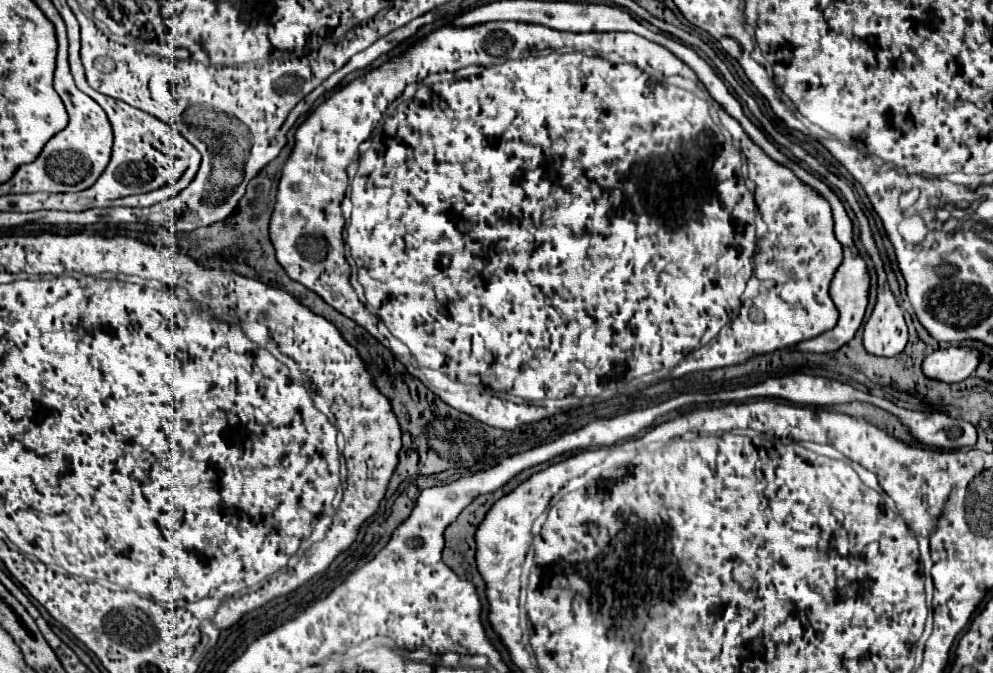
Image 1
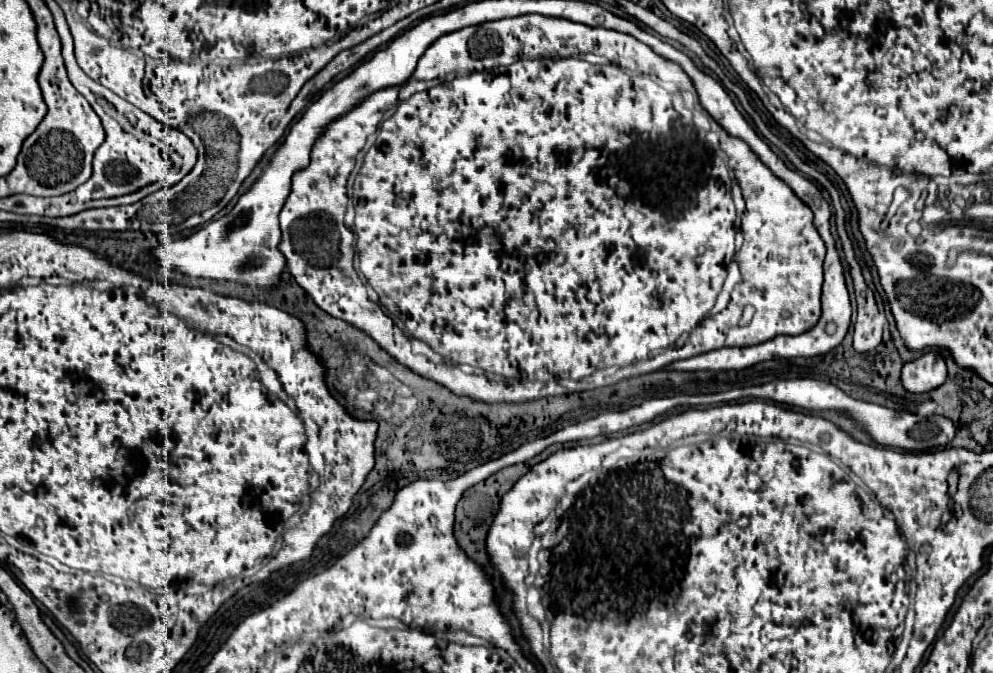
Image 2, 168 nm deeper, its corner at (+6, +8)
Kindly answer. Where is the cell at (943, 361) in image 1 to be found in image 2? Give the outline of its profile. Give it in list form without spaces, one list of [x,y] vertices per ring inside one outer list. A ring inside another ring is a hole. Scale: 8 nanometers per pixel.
[[[929,351],[923,353],[919,359],[905,363],[901,373],[901,383],[907,393],[929,393],[943,385],[947,379],[947,367],[941,355]]]

